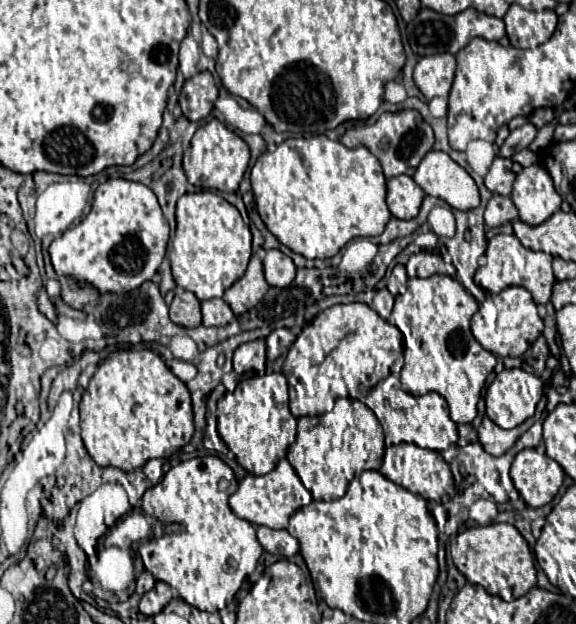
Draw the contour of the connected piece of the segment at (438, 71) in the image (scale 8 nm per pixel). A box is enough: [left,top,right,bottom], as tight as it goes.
[413,52,455,100]

